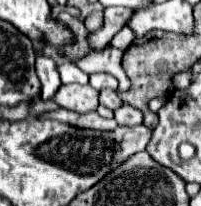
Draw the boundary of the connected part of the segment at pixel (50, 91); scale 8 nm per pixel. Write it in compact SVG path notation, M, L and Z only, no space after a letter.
M45 55L37 57L37 77L41 81L41 99L43 101L53 99L53 95L61 85L61 79L59 79L59 73L55 71L55 63Z

